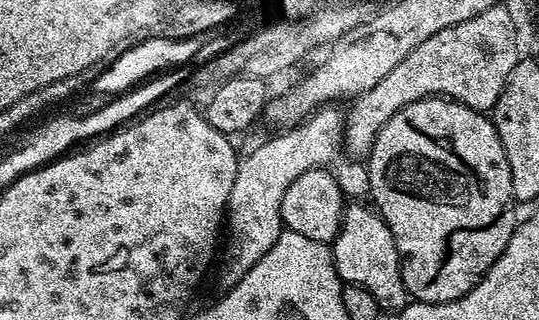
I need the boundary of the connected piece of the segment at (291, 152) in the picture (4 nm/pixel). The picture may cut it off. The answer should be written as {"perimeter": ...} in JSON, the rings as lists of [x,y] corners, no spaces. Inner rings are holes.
{"perimeter":[[[327,104],[315,110],[310,117],[303,118],[297,126],[275,133],[278,134],[275,138],[260,143],[251,154],[243,153],[239,157],[236,181],[232,183],[224,219],[226,259],[222,262],[223,287],[235,286],[248,268],[252,268],[252,264],[256,264],[256,260],[260,260],[260,256],[264,256],[264,252],[268,252],[268,248],[272,248],[282,235],[284,227],[280,204],[284,200],[284,192],[288,192],[288,184],[292,184],[296,176],[325,168],[333,173],[347,199],[362,200],[369,195],[366,162],[348,157],[342,140],[344,114],[338,108]]]}

